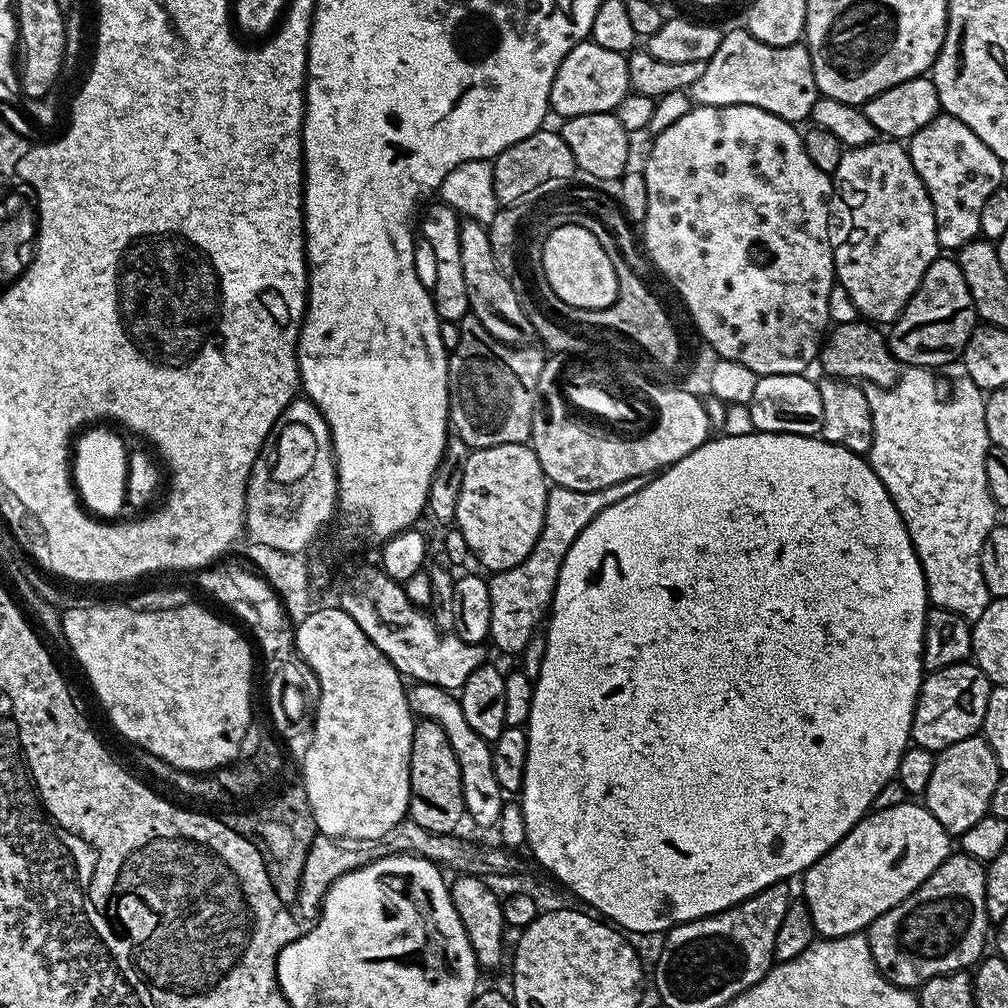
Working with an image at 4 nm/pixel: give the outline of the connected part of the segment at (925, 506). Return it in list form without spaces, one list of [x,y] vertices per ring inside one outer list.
[[[909,367],[908,372],[892,389],[887,392],[884,388],[867,389],[868,409],[872,411],[872,447],[870,449],[870,463],[876,472],[876,477],[886,486],[886,490],[892,495],[892,500],[896,503],[896,508],[904,520],[906,530],[910,534],[912,544],[916,547],[916,557],[920,559],[920,565],[924,568],[924,581],[928,587],[928,599],[935,607],[945,608],[954,614],[964,616],[969,622],[974,622],[984,612],[984,608],[989,602],[988,587],[984,584],[984,575],[980,569],[980,551],[984,545],[988,531],[998,523],[998,506],[992,501],[992,496],[988,492],[986,482],[986,470],[984,469],[984,459],[988,457],[990,451],[990,441],[988,439],[988,427],[984,417],[984,406],[986,396],[981,389],[975,386],[960,388],[956,392],[953,400],[940,400],[940,392],[936,389],[936,384],[932,381],[933,373],[927,368]]]

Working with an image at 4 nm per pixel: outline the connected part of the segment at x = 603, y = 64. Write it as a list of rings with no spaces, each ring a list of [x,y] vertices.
[[[589,38],[583,44],[575,44],[570,54],[562,58],[550,86],[548,107],[553,113],[557,112],[560,118],[610,112],[616,109],[618,102],[622,102],[629,91],[628,56],[622,52],[605,50]]]

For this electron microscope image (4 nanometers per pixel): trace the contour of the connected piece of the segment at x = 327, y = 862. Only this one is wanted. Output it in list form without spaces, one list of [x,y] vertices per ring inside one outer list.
[[[405,818],[394,830],[387,831],[381,839],[357,840],[351,846],[339,844],[332,837],[317,835],[312,840],[308,851],[308,861],[303,867],[300,879],[299,894],[296,899],[297,915],[307,922],[314,922],[320,917],[320,905],[330,886],[338,878],[355,869],[368,865],[374,860],[390,855],[414,855],[424,857],[432,863],[443,867],[452,866],[461,875],[479,876],[481,878],[493,878],[492,876],[514,876],[522,873],[526,866],[517,857],[515,851],[502,846],[494,845],[490,848],[474,846],[459,835],[430,833],[416,824],[412,819]]]

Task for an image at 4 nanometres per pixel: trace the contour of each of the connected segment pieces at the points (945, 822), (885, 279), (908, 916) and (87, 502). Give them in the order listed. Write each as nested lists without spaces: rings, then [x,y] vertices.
[[[983,735],[962,738],[962,742],[954,742],[954,746],[938,753],[934,775],[930,778],[930,786],[926,786],[922,803],[934,818],[938,818],[945,832],[958,838],[970,830],[974,822],[989,815],[990,798],[994,798],[994,786],[998,786],[1001,775],[998,758]]]
[[[877,138],[872,144],[849,148],[845,151],[842,162],[838,162],[838,170],[834,174],[834,192],[837,197],[840,195],[840,200],[848,207],[848,216],[852,219],[852,229],[845,234],[844,241],[842,241],[841,244],[837,243],[835,245],[832,254],[835,279],[838,281],[839,287],[844,288],[846,294],[850,294],[857,313],[859,313],[865,321],[871,322],[876,326],[891,326],[895,324],[896,319],[902,314],[906,302],[916,293],[918,286],[922,282],[922,278],[926,274],[926,270],[938,256],[934,210],[932,209],[932,203],[928,197],[926,186],[921,182],[919,174],[914,170],[912,157],[909,156],[907,147],[905,147],[903,143],[891,138]]]
[[[949,854],[905,900],[868,925],[868,945],[877,970],[891,984],[916,990],[932,976],[971,969],[990,944],[987,897],[985,865],[973,856]]]
[[[92,426],[79,433],[74,444],[70,476],[83,507],[89,513],[100,518],[116,518],[126,505],[130,452],[129,449],[124,449],[123,442],[114,433],[107,432],[104,428],[107,427]]]

